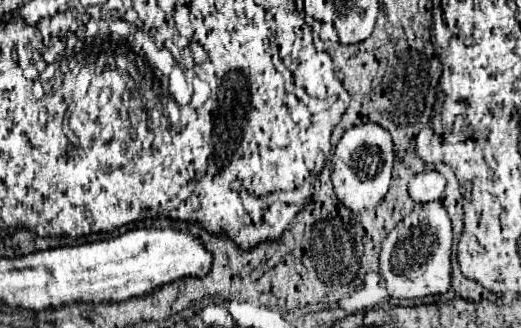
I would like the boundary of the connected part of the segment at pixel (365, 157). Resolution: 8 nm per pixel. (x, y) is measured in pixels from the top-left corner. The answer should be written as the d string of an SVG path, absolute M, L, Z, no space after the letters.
M368 122L346 130L336 146L336 152L330 158L332 184L338 200L354 212L364 208L374 208L376 204L380 204L390 186L392 162L394 162L392 138L390 132L384 130L380 124Z

